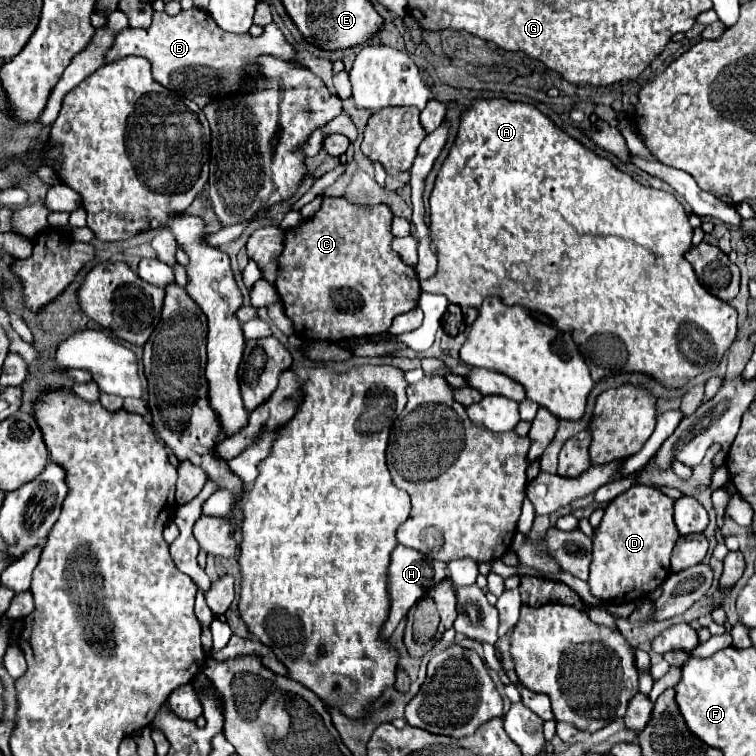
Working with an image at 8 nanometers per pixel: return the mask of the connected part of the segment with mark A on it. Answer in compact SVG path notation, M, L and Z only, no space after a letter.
M503 98L477 100L473 108L467 110L461 118L457 138L451 146L447 160L443 162L443 168L437 174L429 204L431 204L429 228L433 242L437 246L439 266L435 276L421 282L421 290L443 294L449 298L449 302L459 306L479 308L479 304L487 296L497 296L507 306L525 306L529 310L539 310L547 314L549 318L555 320L557 328L571 332L575 344L587 358L595 382L617 372L639 372L651 376L653 380L661 382L667 388L681 388L691 378L699 376L705 366L719 364L723 354L729 350L729 346L737 336L737 310L727 302L719 300L717 296L713 296L709 290L705 290L699 284L691 264L685 260L685 252L691 250L693 228L689 226L689 216L685 208L675 200L675 196L655 188L645 188L631 176L619 172L607 158L601 158L591 150L587 150L585 146L581 146L577 140L559 130L545 114L541 114L531 104L509 102Z

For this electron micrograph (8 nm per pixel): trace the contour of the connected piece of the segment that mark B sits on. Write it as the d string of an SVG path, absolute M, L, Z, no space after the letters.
M191 8L187 12L179 12L177 16L167 16L165 11L155 12L153 24L147 30L121 30L113 40L113 46L107 50L105 62L115 62L127 56L143 56L153 66L155 82L193 100L199 108L203 108L209 100L221 98L227 92L239 88L239 84L245 82L243 72L247 72L251 64L255 64L255 60L263 54L271 54L283 60L295 58L295 50L285 40L277 24L271 22L265 26L265 32L259 38L251 34L237 36L223 32L207 12Z

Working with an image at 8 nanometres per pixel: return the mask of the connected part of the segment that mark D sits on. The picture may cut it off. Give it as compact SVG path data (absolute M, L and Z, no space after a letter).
M631 486L627 492L619 494L607 508L601 526L593 536L593 564L589 574L589 586L595 598L607 600L609 604L629 604L637 598L647 596L669 576L669 556L679 538L673 522L673 500L649 486Z

